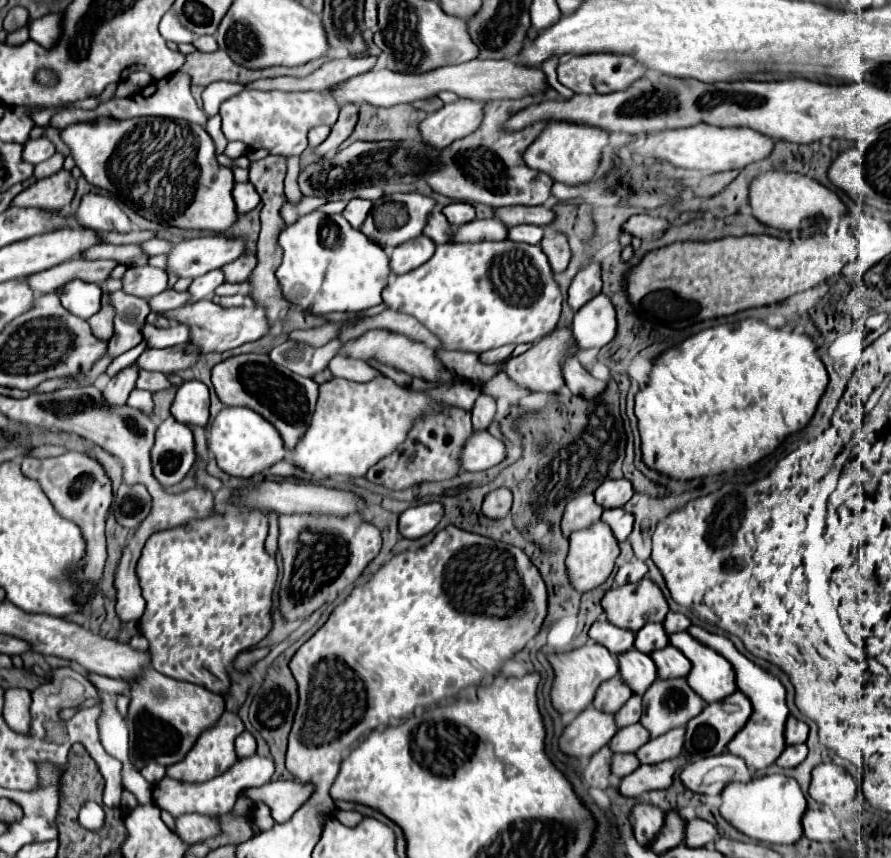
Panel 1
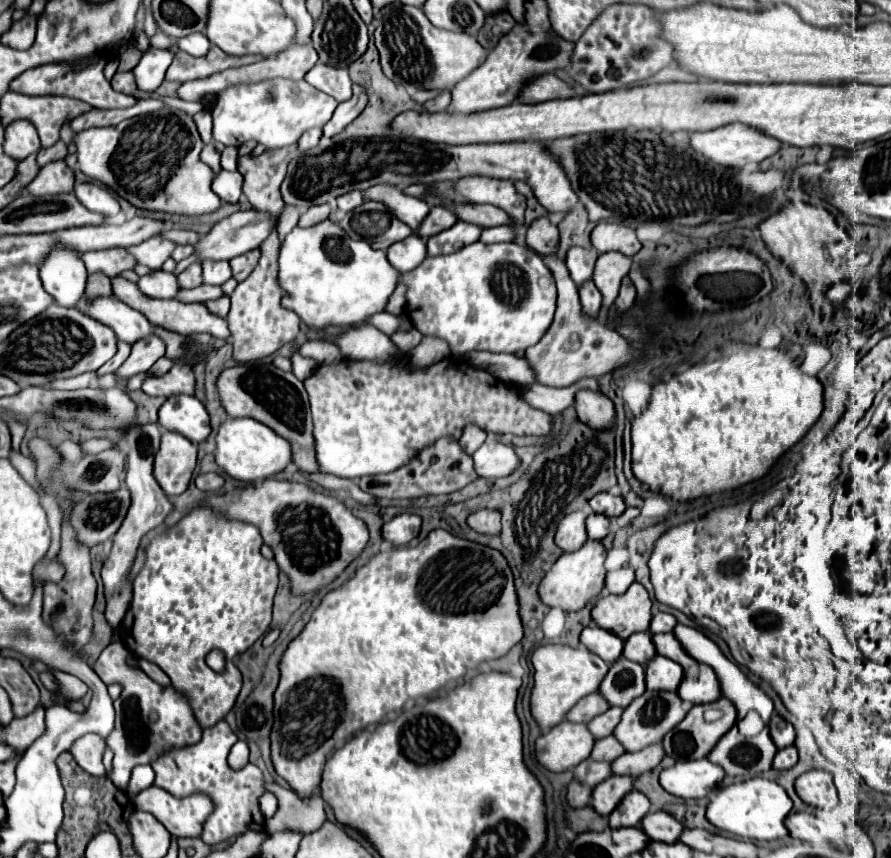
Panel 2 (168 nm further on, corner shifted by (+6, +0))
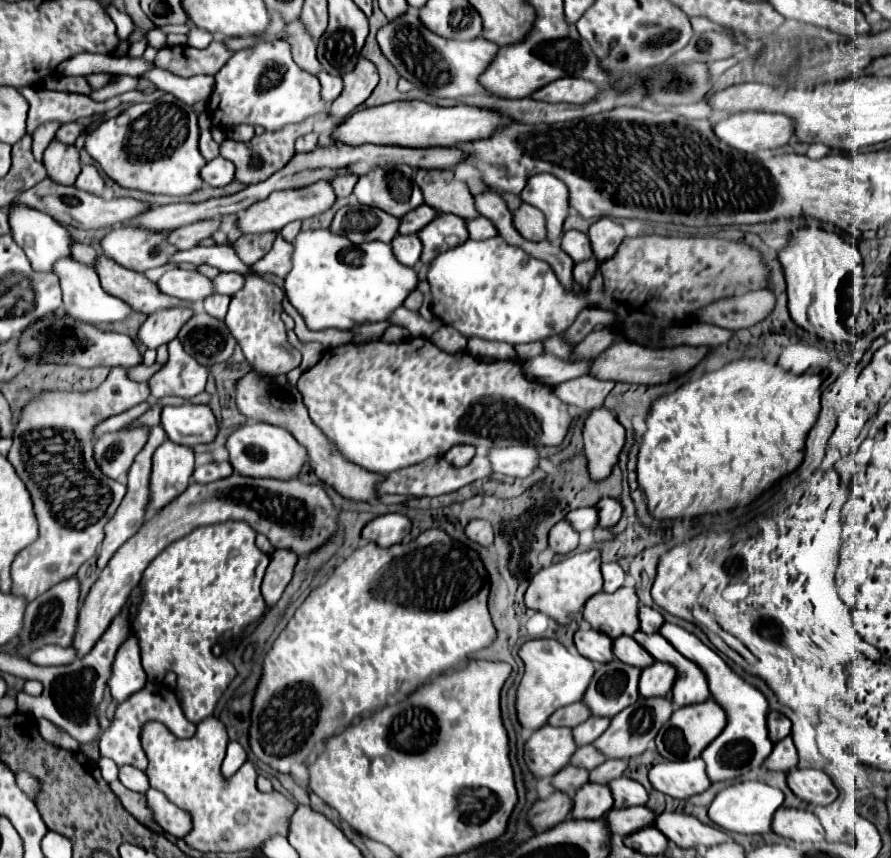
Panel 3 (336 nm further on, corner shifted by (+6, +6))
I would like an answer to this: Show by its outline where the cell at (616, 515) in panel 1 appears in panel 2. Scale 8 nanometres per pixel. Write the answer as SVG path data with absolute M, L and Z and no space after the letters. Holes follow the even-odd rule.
M590 514L586 518L586 530L588 530L588 538L602 540L610 532L610 520L606 516L600 516L600 514Z

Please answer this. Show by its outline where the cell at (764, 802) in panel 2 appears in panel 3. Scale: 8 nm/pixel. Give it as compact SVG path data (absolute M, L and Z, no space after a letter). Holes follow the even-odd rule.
M740 782L724 788L714 802L708 808L708 818L728 830L728 832L740 832L740 834L766 834L770 832L772 816L782 806L784 794L778 788L772 788L764 782Z

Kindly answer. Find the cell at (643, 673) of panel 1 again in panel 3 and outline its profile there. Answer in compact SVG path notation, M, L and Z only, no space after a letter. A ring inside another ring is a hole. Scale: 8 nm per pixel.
M620 660L602 664L582 696L582 702L592 710L592 716L612 718L628 708L638 698L640 670Z

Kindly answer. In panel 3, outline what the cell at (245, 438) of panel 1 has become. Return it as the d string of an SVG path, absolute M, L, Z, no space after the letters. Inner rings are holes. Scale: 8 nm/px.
M248 420L236 432L232 432L226 442L226 448L230 452L232 468L248 478L276 478L276 480L296 478L302 466L308 462L306 448L300 446L288 430L254 420Z

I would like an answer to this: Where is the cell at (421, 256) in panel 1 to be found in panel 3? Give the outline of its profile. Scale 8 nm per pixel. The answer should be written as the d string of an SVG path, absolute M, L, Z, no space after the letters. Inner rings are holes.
M410 234L410 236L396 236L392 242L390 242L392 250L394 250L394 256L406 264L406 266L416 266L420 262L420 254L422 254L422 242L416 234Z

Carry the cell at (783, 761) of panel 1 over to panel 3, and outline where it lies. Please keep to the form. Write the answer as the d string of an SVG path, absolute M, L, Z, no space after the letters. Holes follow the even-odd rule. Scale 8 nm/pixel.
M792 736L776 742L772 754L764 760L764 766L768 770L780 770L780 772L788 772L788 770L796 768L796 764L798 764L798 752L792 742Z

